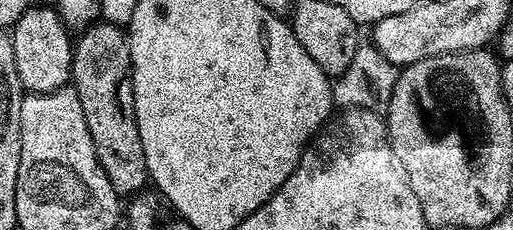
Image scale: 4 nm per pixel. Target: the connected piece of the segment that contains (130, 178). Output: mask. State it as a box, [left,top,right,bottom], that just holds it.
[71,21,150,197]

